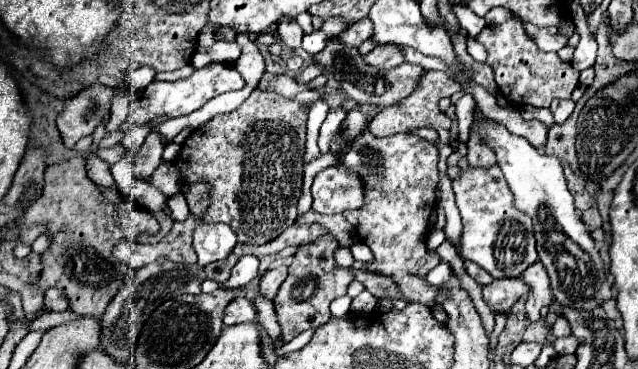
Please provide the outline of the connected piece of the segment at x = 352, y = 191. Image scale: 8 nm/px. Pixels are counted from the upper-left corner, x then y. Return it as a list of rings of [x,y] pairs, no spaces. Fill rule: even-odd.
[[[331,166],[319,172],[311,186],[313,210],[321,214],[337,214],[363,204],[361,182],[343,166]]]

